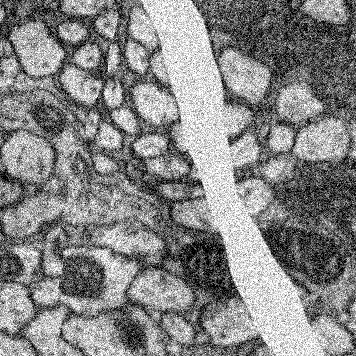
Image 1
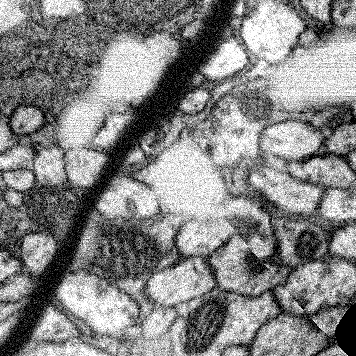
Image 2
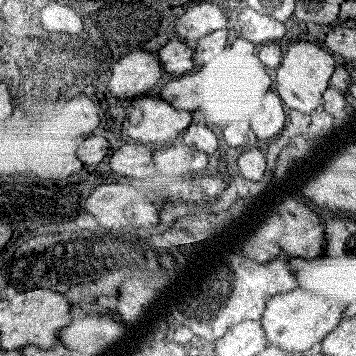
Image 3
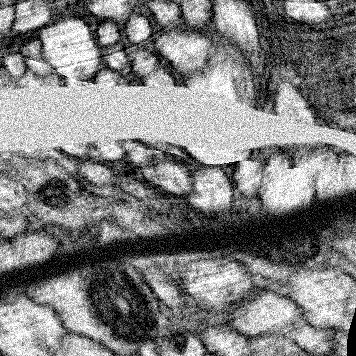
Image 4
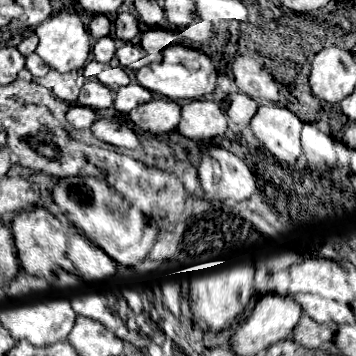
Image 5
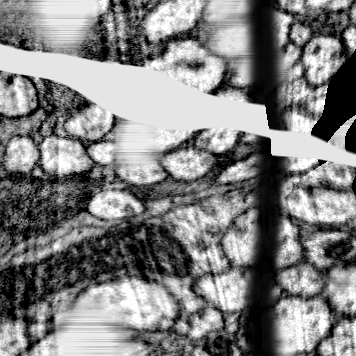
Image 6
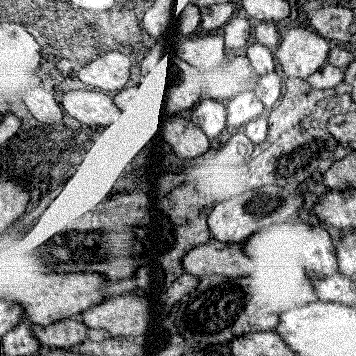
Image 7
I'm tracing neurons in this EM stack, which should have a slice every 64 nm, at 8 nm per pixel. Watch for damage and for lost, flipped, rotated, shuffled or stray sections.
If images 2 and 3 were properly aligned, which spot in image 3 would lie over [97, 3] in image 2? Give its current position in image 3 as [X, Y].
[86, 22]

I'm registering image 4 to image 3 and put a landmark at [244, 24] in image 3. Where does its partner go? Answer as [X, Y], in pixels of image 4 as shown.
[135, 3]

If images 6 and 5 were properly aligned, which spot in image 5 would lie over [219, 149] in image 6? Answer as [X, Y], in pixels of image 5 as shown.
[126, 107]

